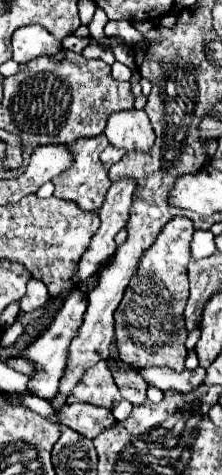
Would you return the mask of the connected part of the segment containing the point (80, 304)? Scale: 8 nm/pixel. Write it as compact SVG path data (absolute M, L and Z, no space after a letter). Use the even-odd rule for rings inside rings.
M77 289L67 297L59 315L55 315L55 321L51 323L49 331L45 335L41 335L35 343L31 343L31 347L27 347L21 355L17 355L17 357L31 359L39 367L37 377L33 377L29 381L29 391L33 395L43 397L47 401L51 401L51 399L55 399L55 395L59 395L59 379L63 377L63 367L67 365L67 351L69 351L69 345L71 345L71 339L75 339L75 331L79 331L79 327L83 325L85 311L87 311L85 293L81 289Z

